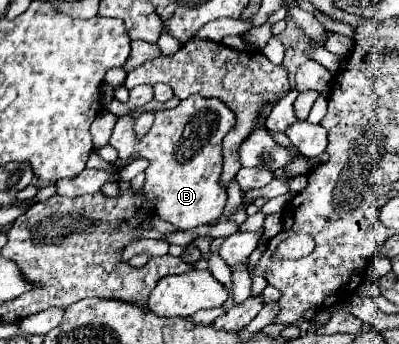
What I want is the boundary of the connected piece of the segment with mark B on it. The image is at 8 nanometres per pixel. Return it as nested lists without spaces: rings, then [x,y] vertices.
[[[190,96],[172,110],[156,112],[154,126],[142,140],[134,138],[134,120],[130,116],[118,118],[110,146],[116,148],[118,158],[140,154],[140,158],[150,162],[146,168],[144,192],[156,198],[156,214],[180,230],[192,230],[218,220],[226,206],[226,188],[220,186],[222,140],[234,124],[234,112],[218,98]]]

